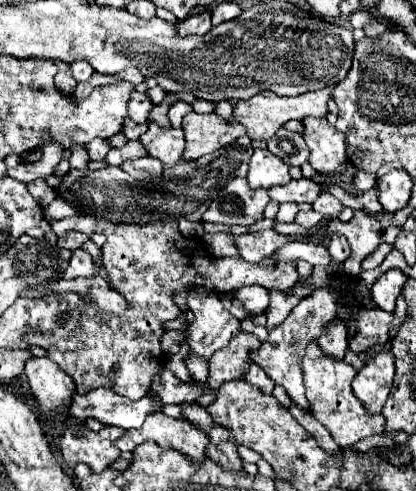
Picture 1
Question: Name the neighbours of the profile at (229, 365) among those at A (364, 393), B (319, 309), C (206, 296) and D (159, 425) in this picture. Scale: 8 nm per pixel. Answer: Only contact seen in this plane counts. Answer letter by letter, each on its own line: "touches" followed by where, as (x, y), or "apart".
A: apart
B: touches (253, 350)
C: touches (225, 346)
D: apart

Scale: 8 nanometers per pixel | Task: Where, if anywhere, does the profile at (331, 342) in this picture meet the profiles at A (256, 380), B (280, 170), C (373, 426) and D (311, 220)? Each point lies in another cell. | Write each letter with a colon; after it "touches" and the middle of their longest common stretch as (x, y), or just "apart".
A: apart
B: apart
C: touches (327, 355)
D: apart

